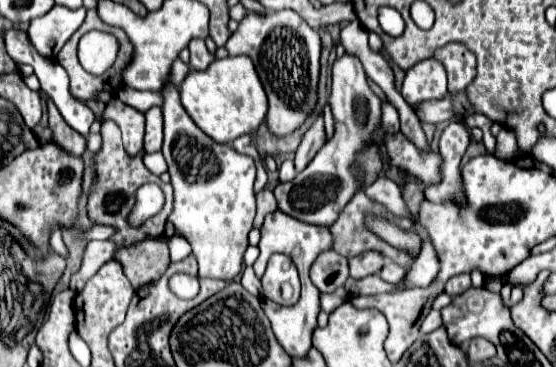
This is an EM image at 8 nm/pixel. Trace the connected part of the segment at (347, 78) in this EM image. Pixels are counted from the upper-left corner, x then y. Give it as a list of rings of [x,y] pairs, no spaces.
[[[350,54],[338,58],[332,68],[330,92],[334,136],[320,148],[318,156],[292,182],[280,182],[274,188],[274,196],[282,212],[296,220],[318,226],[330,226],[336,222],[350,198],[362,190],[362,182],[352,174],[352,166],[356,164],[358,154],[372,144],[372,134],[380,126],[380,104],[380,98],[368,86],[360,60]]]

